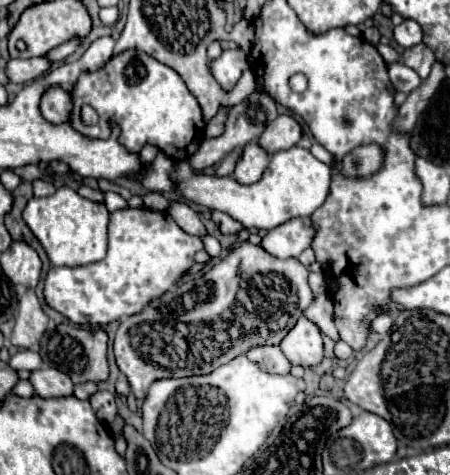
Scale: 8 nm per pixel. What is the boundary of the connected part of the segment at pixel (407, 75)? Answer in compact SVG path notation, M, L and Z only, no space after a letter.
M400 62L388 64L388 76L390 76L390 82L392 82L394 90L404 92L404 94L410 94L412 90L416 90L422 84L420 76L412 68L408 68Z

